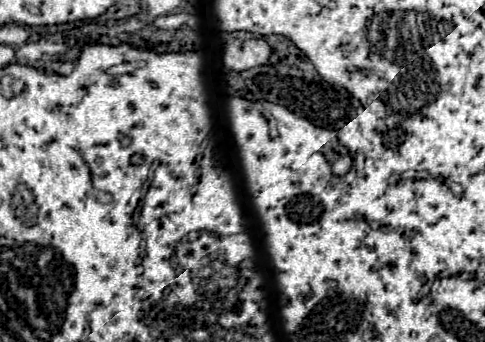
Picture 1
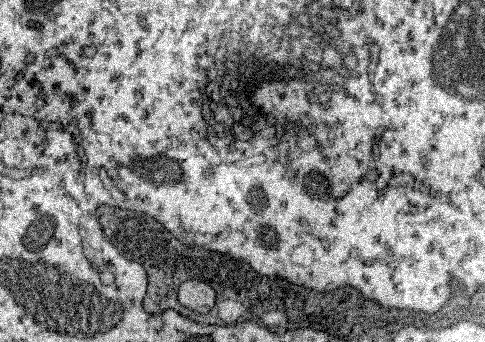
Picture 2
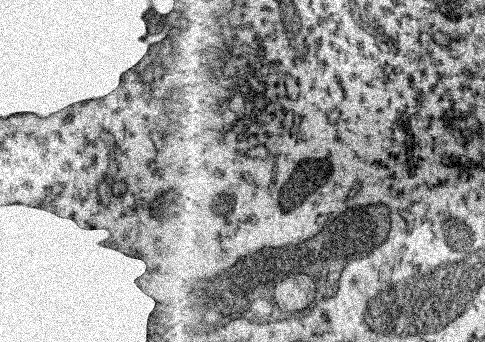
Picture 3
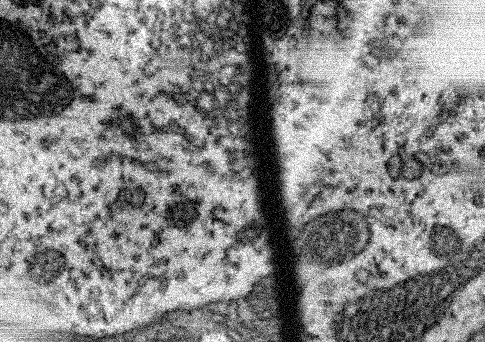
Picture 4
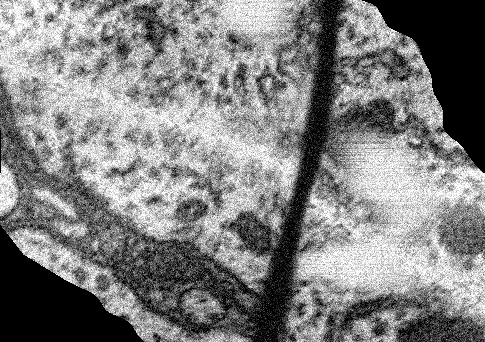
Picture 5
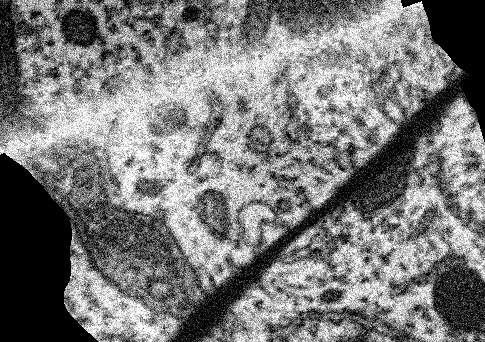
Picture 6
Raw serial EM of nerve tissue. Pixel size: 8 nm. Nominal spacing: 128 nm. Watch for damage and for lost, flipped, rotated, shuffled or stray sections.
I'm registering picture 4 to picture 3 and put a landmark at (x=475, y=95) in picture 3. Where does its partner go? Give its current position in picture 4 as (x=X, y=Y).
(x=464, y=94)

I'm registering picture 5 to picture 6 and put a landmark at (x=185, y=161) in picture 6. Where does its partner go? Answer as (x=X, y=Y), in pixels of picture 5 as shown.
(x=198, y=182)

